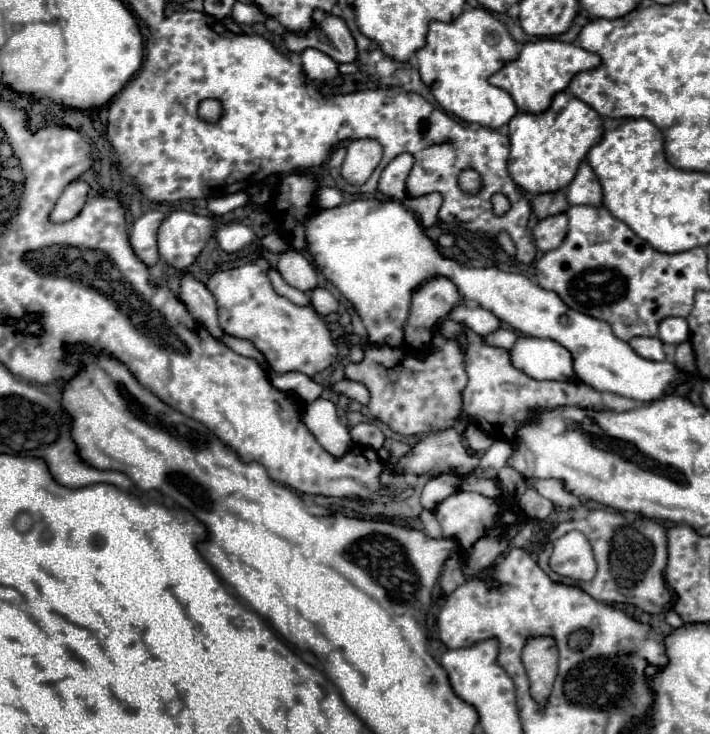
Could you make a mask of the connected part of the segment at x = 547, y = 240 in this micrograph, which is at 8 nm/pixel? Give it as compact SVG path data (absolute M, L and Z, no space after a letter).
M557 214L557 216L549 216L549 218L541 220L533 228L533 236L535 236L535 244L539 250L543 250L543 252L555 250L567 236L567 216Z

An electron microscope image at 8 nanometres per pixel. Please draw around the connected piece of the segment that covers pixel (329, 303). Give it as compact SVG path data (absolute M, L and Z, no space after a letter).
M315 288L313 294L311 294L311 306L321 314L321 316L327 316L331 312L337 312L337 300L333 298L331 292L327 292L325 288Z

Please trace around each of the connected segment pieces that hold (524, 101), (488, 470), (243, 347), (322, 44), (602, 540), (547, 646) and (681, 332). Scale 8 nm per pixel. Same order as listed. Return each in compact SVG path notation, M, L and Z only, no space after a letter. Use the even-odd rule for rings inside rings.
M541 38L537 42L523 44L519 58L513 62L507 62L497 74L493 74L489 78L489 84L509 92L521 112L541 114L549 110L555 94L567 90L575 74L583 70L593 70L599 64L601 64L601 58L593 52L587 52L579 44L567 44L567 42L553 40L553 38Z
M503 440L493 442L493 446L481 458L475 474L481 478L497 478L497 472L507 464L511 454L513 454L513 448L509 442L503 442Z
M227 334L221 338L221 342L223 342L223 344L227 344L231 350L235 350L237 354L243 354L243 356L247 356L247 358L257 360L265 370L269 368L269 366L267 366L265 356L255 348L255 344L253 344L253 342L249 342L249 340L241 340L241 338L235 338L235 336L227 336Z
M313 10L313 28L305 34L297 34L291 30L285 30L285 44L291 52L303 52L305 48L315 48L325 54L329 54L335 62L355 62L355 40L345 26L345 22L323 10Z
M589 510L589 514L581 520L569 520L557 524L557 528L547 536L547 542L539 550L539 566L549 574L551 580L569 586L581 586L587 594L591 594L601 602L627 602L649 614L663 612L671 602L671 592L667 590L663 578L667 566L667 534L659 524L651 522L649 518L641 518L637 514L625 516L621 512ZM571 530L583 532L593 548L597 560L597 574L589 582L579 584L577 580L561 578L559 574L553 574L549 564L545 564L545 556L551 556L553 552L553 540L561 538Z
M531 638L523 648L523 664L531 680L531 696L545 704L557 674L555 642L551 638Z
M665 318L659 324L659 338L665 344L681 344L689 340L689 326L685 318Z

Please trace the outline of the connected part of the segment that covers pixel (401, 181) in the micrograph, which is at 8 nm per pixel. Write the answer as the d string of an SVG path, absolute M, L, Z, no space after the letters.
M399 154L381 174L377 190L393 200L403 200L405 198L405 180L411 172L413 158L411 154Z

